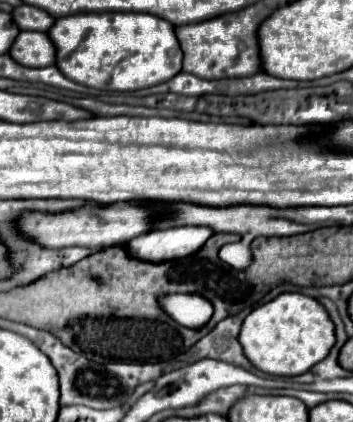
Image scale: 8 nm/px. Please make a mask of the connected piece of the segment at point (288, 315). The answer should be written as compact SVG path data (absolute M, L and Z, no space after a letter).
M284 292L246 316L240 342L258 370L276 376L298 376L328 356L336 344L336 334L334 322L316 298L300 292Z

